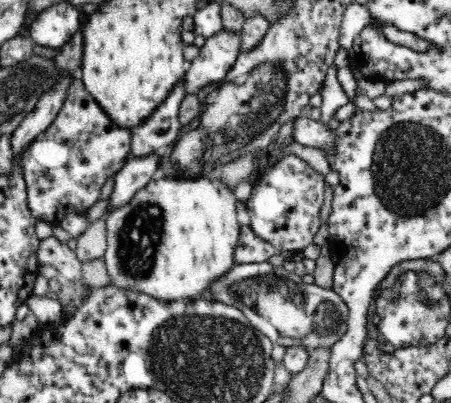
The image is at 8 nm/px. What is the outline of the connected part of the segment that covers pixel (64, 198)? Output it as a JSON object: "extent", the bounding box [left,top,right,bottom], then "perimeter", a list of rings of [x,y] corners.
{"extent":[22,79,133,226],"perimeter":[[[80,79],[78,89],[69,89],[66,95],[66,103],[60,108],[54,123],[22,155],[24,179],[28,186],[28,207],[35,221],[48,221],[52,226],[59,224],[68,213],[90,209],[99,200],[106,178],[113,173],[116,175],[124,162],[133,157],[131,129],[118,126],[90,95]]]}

